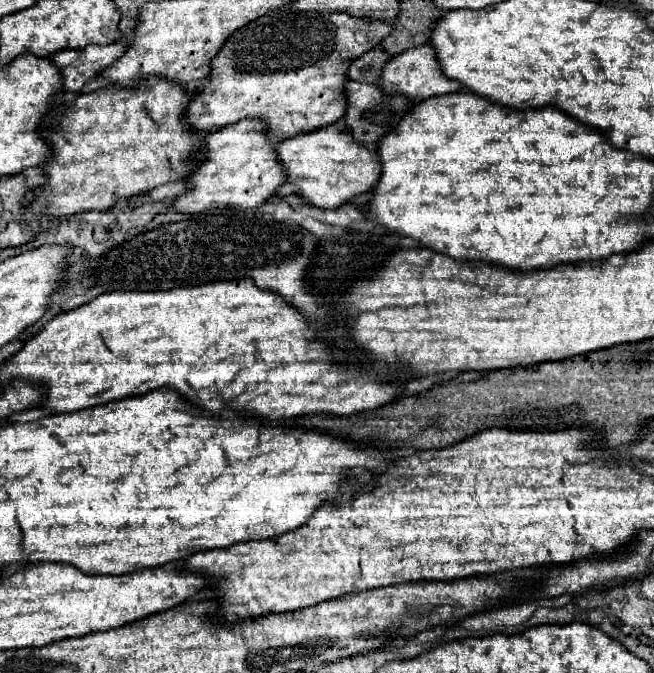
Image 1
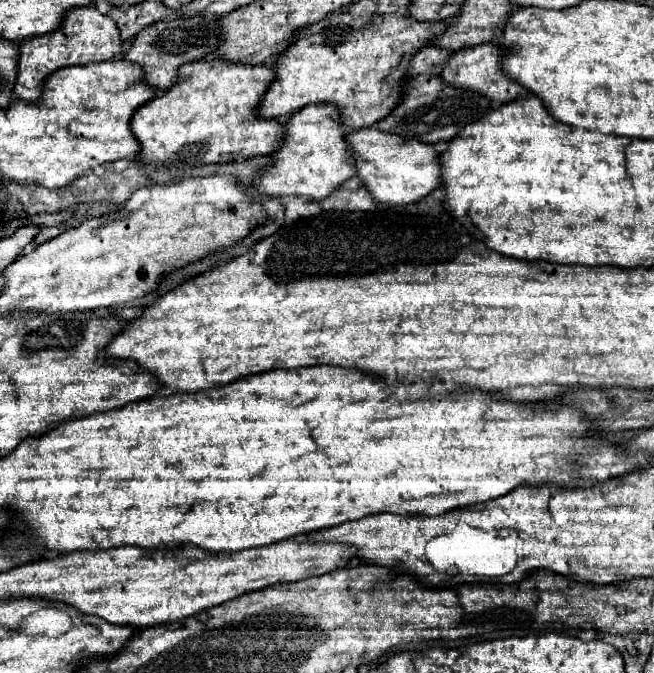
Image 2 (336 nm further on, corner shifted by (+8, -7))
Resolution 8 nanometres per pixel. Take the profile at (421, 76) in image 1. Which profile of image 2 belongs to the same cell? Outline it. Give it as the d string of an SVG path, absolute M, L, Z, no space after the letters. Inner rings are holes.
M488 42L488 44L468 46L468 48L462 48L462 50L458 50L458 52L454 52L450 56L450 60L446 62L446 66L440 72L440 78L444 80L446 86L474 90L474 92L486 96L488 100L510 102L510 100L518 98L520 94L524 94L526 90L522 86L518 86L516 82L512 82L510 78L504 76L504 72L500 70L500 58L502 58L502 50L496 44Z

